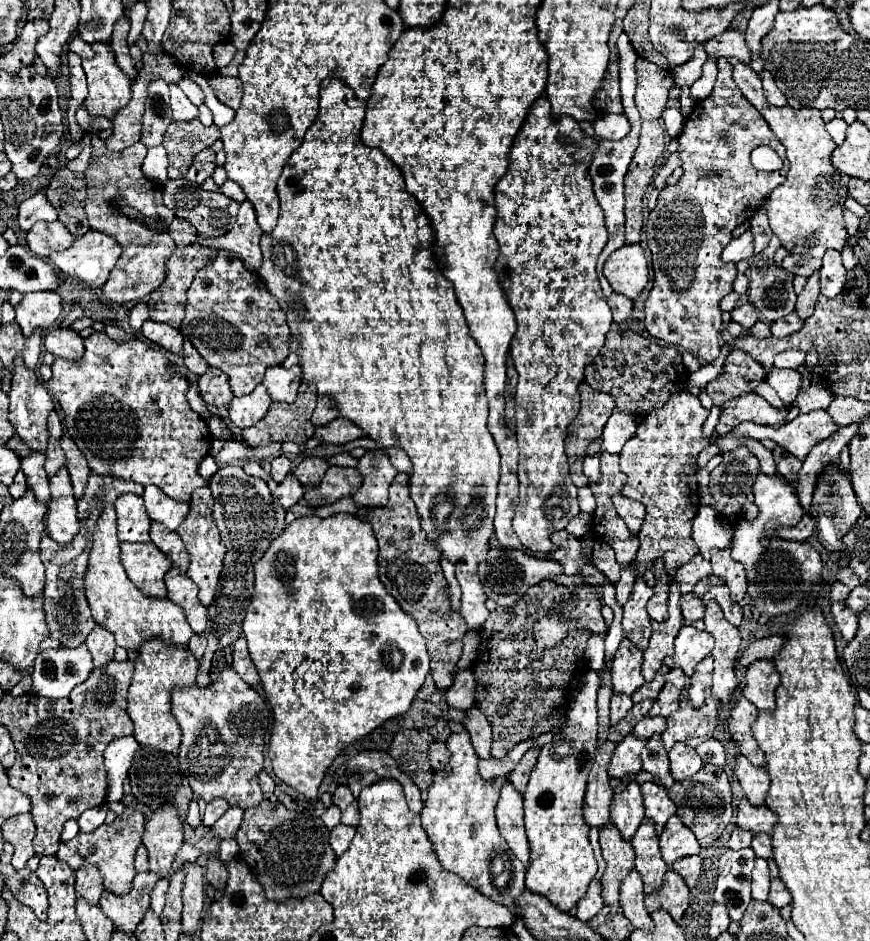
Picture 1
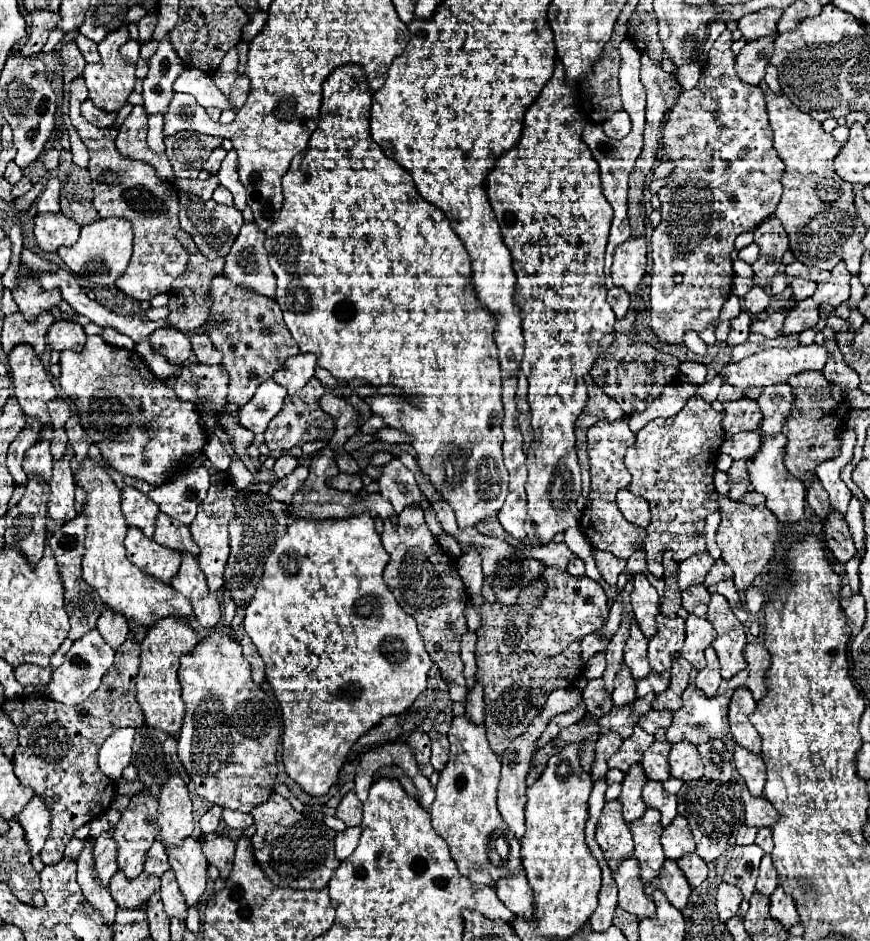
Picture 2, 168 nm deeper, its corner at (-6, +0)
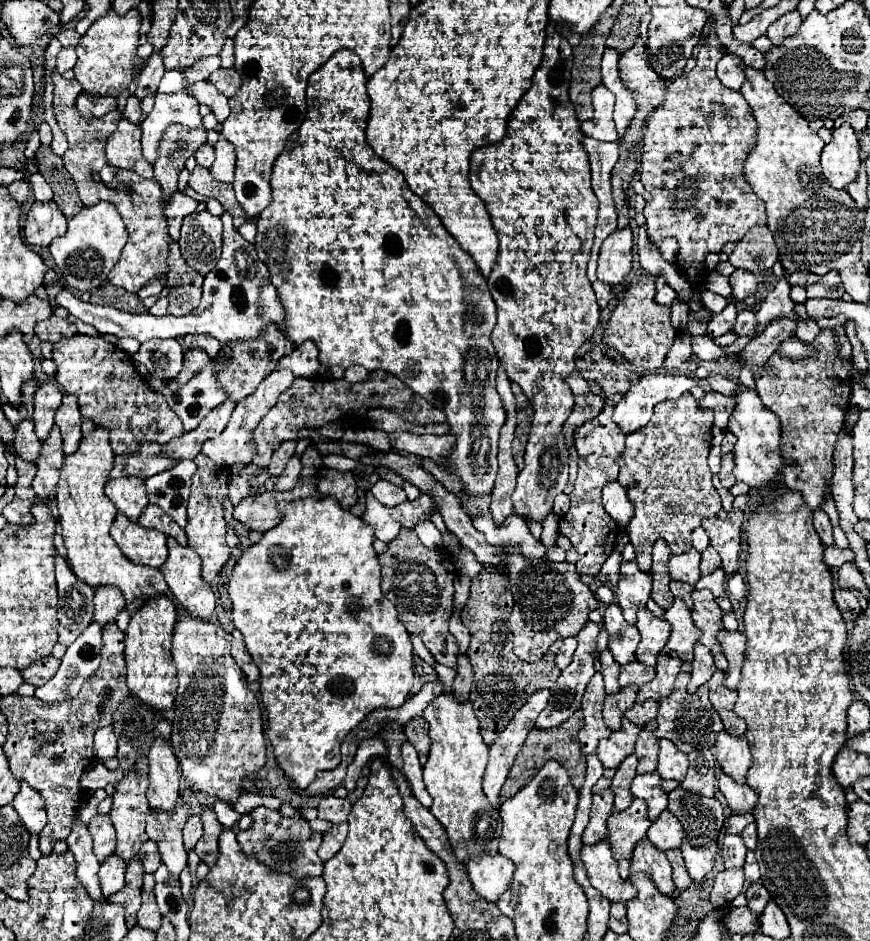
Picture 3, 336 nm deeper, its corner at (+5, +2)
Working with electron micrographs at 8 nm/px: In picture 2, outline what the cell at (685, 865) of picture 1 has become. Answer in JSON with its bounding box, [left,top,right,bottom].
[678,853,708,887]

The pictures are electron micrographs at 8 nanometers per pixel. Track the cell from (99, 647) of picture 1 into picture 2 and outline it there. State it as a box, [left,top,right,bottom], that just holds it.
[98,609,128,647]

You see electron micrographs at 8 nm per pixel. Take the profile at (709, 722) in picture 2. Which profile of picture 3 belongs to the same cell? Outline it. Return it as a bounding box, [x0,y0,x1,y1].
[655,673,723,753]

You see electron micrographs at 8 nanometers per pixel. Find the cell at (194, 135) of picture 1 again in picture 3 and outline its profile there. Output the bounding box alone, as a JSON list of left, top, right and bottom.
[155,125,207,203]

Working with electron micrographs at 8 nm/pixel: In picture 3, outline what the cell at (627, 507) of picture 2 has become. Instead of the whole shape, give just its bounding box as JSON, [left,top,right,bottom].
[603,481,633,527]

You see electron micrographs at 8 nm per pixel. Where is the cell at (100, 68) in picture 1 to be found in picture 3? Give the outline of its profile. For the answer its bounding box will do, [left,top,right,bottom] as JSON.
[73,9,139,97]

